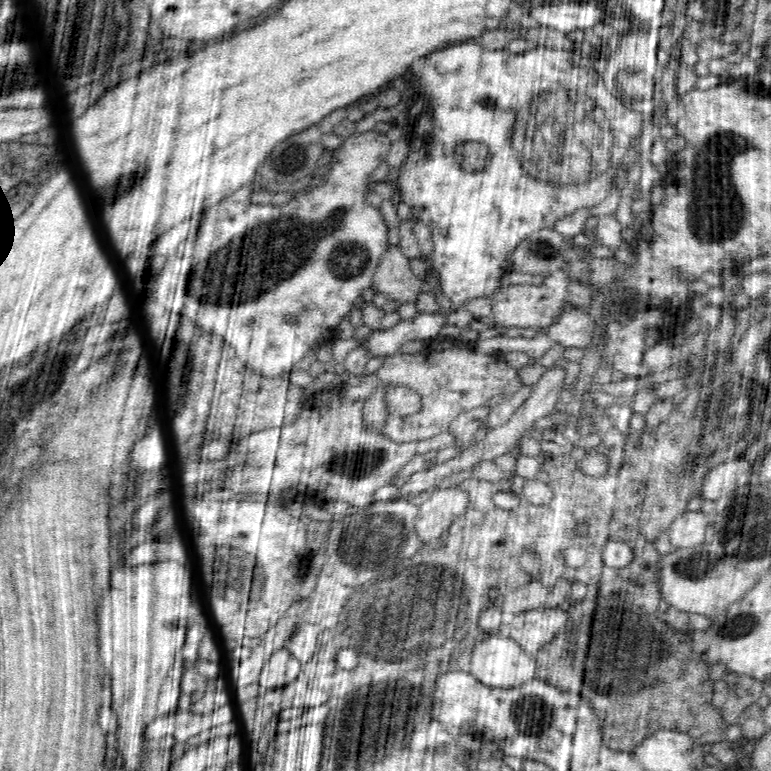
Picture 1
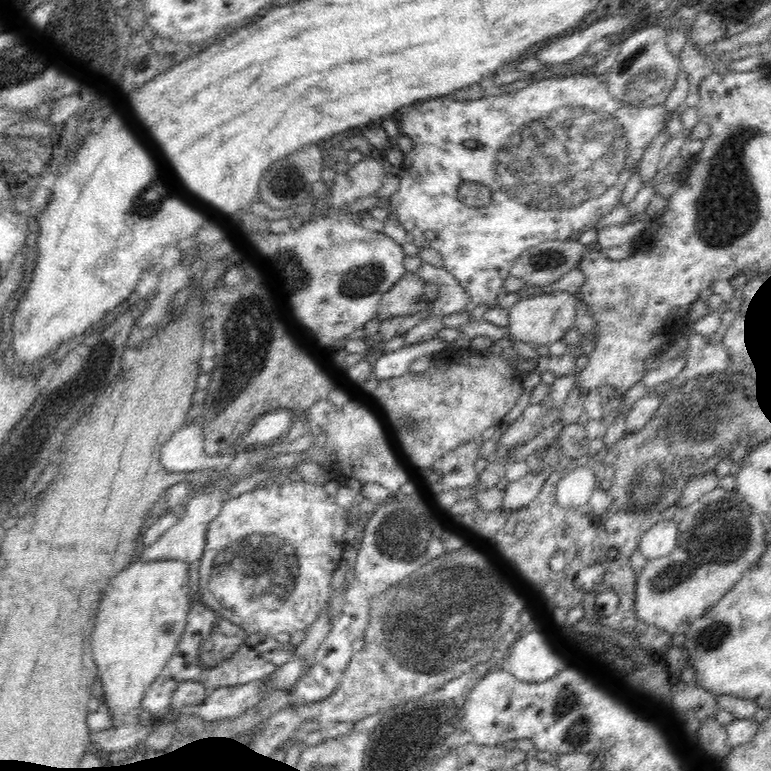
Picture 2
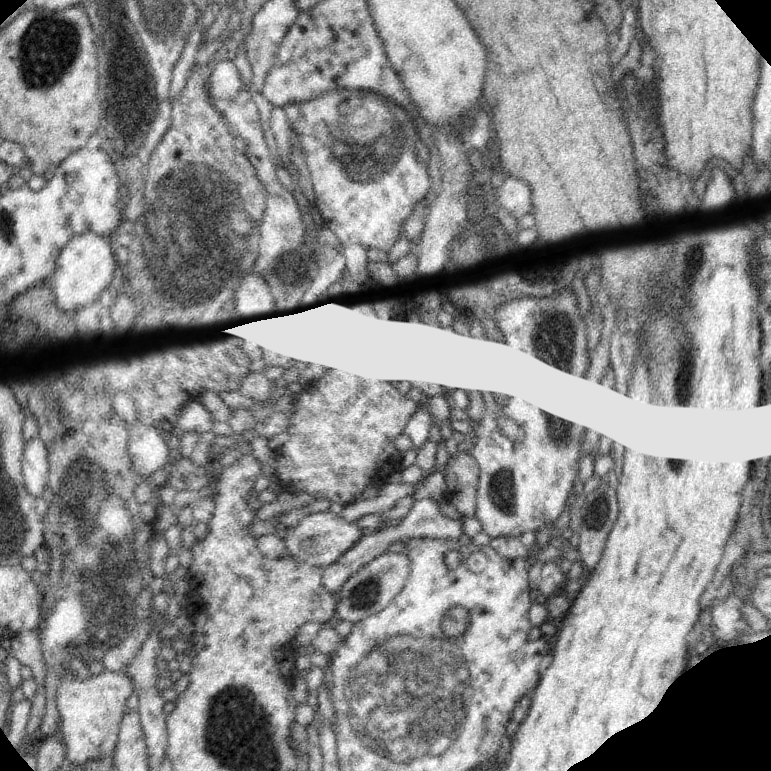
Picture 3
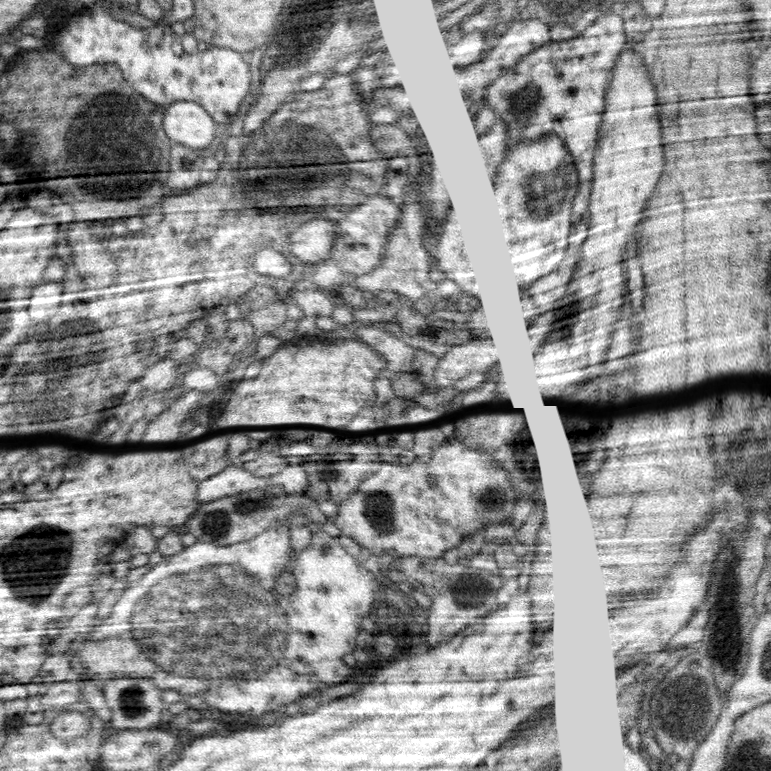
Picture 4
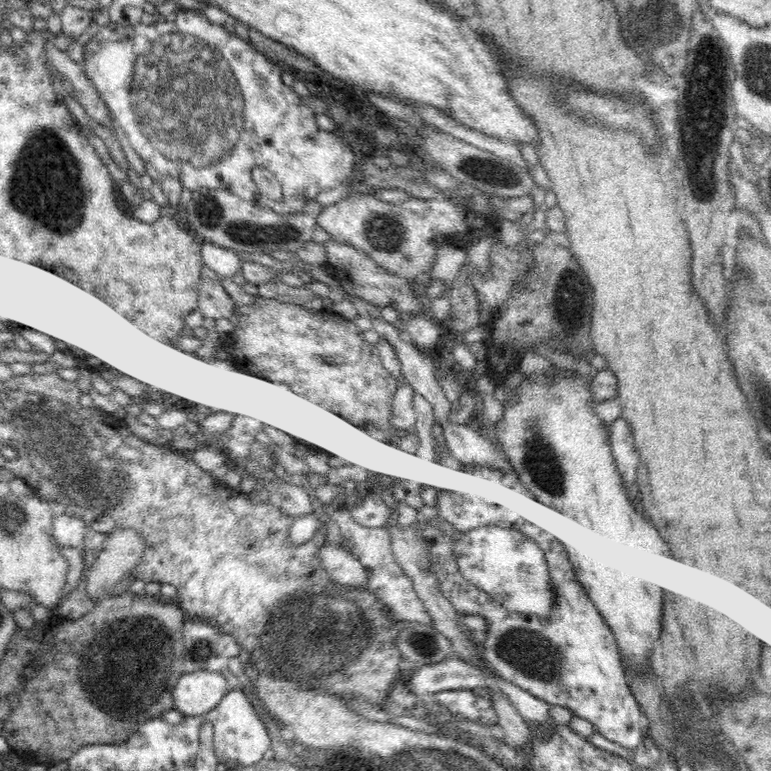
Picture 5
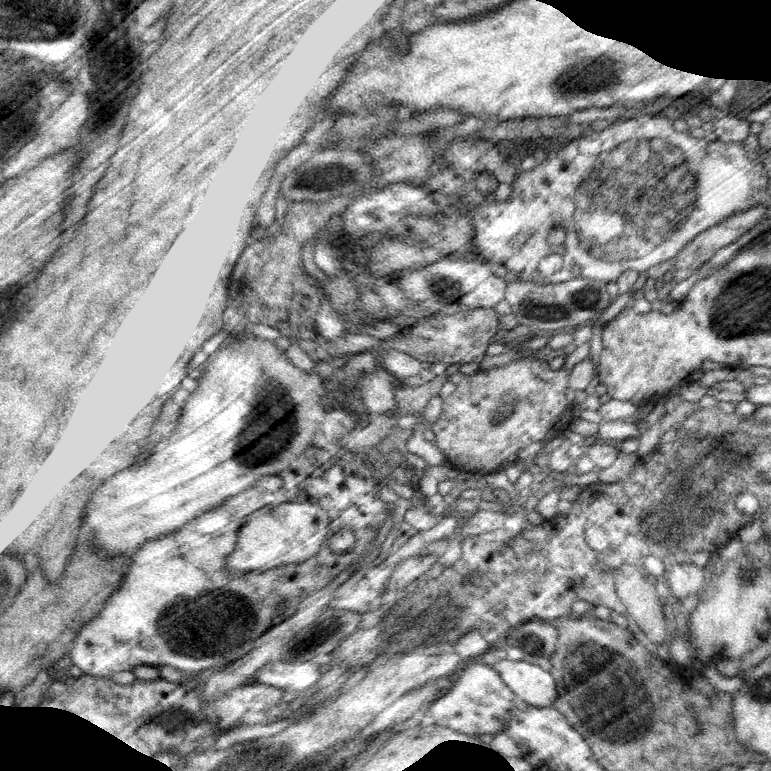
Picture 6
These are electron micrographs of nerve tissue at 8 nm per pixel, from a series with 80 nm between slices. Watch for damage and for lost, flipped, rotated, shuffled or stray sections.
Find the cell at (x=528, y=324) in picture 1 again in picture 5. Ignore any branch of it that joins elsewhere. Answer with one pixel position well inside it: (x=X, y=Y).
(x=213, y=301)

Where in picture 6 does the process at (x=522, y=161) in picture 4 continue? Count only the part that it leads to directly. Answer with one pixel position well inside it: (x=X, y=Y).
(x=292, y=534)

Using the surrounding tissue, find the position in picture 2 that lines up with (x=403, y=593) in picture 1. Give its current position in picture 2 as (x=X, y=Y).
(x=436, y=599)

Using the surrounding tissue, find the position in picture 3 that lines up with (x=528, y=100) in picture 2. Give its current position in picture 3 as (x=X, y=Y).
(x=473, y=742)

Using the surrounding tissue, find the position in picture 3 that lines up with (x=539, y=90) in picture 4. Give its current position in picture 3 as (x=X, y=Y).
(x=311, y=69)

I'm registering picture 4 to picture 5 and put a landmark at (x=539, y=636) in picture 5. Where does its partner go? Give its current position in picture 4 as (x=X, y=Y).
(x=539, y=125)

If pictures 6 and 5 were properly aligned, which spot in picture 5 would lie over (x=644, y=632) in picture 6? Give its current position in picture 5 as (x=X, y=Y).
(x=102, y=588)

